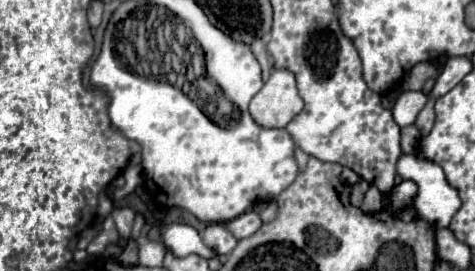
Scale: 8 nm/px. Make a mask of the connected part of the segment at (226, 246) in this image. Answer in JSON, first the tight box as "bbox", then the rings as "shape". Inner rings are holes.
{"bbox":[203,223,237,255],"shape":[[[213,223],[205,229],[203,233],[203,241],[207,247],[211,247],[217,255],[223,255],[223,253],[231,253],[233,247],[237,245],[237,239],[233,237],[233,233],[229,233],[223,225],[219,223]]]}

